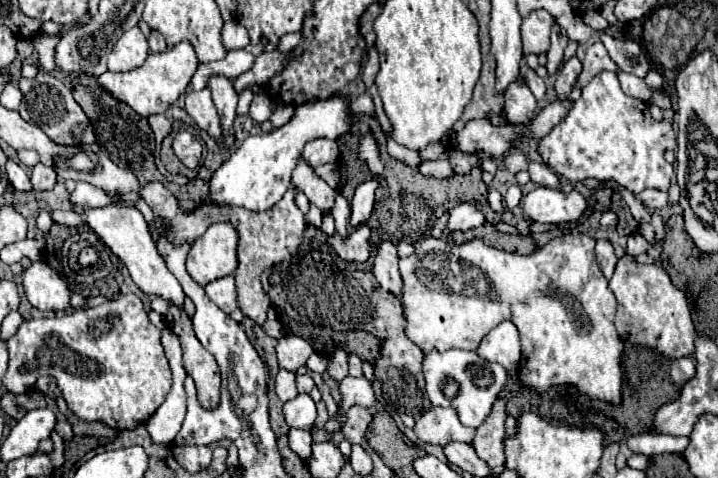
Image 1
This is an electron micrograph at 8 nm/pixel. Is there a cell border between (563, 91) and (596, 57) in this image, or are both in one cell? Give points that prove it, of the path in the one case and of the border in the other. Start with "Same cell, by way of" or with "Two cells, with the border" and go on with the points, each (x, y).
Two cells, with the border (572, 89), (572, 86), (575, 84), (575, 81), (577, 80), (577, 77), (581, 74), (582, 63)

